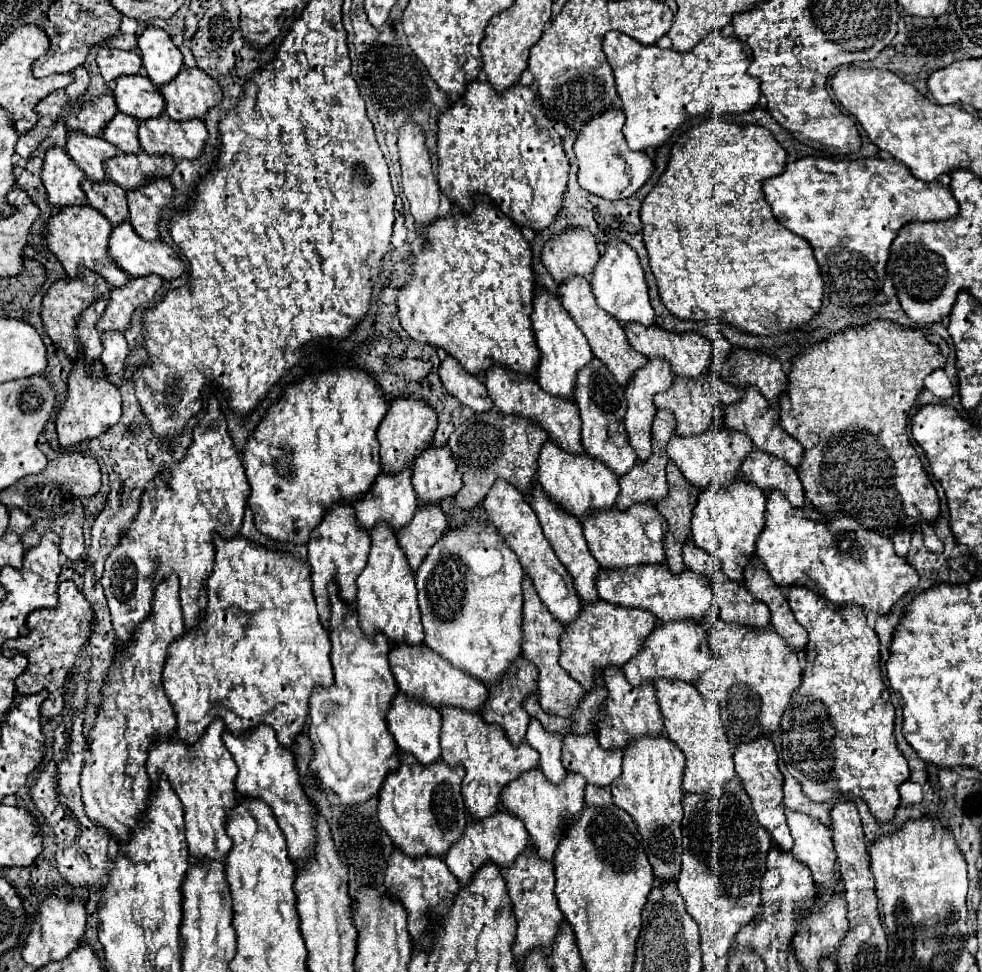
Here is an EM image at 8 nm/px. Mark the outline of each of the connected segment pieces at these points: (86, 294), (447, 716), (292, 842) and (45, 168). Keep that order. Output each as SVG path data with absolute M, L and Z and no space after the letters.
M80 268L80 272L76 274L76 278L72 280L58 280L54 282L44 300L42 300L42 310L40 310L40 318L42 318L42 324L44 324L44 330L46 334L50 336L50 340L54 344L58 344L70 360L76 360L76 354L78 354L78 342L76 342L76 320L80 316L80 312L84 308L88 308L90 304L94 304L98 298L110 298L110 288L106 284L106 280L88 270L88 268Z
M442 708L442 760L448 764L460 764L466 770L462 780L462 796L472 818L486 818L498 810L502 788L516 780L522 772L538 766L538 752L530 744L512 748L508 738L496 724L484 724L484 718L474 712L460 712L460 708Z
M262 724L260 728L252 728L252 732L244 732L244 736L234 736L232 732L224 730L222 742L238 766L236 776L238 794L258 800L262 798L272 808L278 820L278 826L288 844L290 860L292 862L296 860L298 864L300 860L308 860L312 856L312 850L316 848L316 830L312 828L314 806L300 788L300 776L296 772L292 752L276 740L272 728L268 728L266 724Z
M48 148L42 164L42 184L48 192L50 204L56 208L86 204L86 196L80 188L82 180L84 172L72 162L64 148Z

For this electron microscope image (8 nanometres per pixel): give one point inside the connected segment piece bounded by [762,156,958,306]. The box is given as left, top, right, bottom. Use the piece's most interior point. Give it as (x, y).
(850, 211)

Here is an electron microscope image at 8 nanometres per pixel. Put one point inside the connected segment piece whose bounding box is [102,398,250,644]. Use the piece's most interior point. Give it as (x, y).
(181, 508)

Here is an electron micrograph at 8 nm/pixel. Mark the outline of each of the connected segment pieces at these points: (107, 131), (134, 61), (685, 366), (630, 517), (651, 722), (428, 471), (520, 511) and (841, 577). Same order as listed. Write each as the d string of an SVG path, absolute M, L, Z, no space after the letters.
M118 112L102 132L102 138L114 144L120 152L140 152L140 142L138 142L138 120L132 116L126 116Z
M102 46L96 54L96 64L106 84L112 84L120 74L140 74L142 60L134 50L118 50Z
M624 324L628 342L632 348L636 348L638 352L642 352L644 356L662 356L672 364L672 372L676 376L684 376L684 378L696 378L704 372L710 370L710 366L714 364L714 360L718 360L718 356L712 352L710 342L698 334L698 332L684 332L684 334L676 334L670 330L664 330L662 326L652 324L652 328L644 328L642 324Z
M632 504L628 512L614 508L614 512L600 512L600 516L592 516L592 520L582 520L582 532L588 542L588 550L602 568L628 568L664 562L663 542L667 528L665 518L652 504Z
M608 668L604 672L604 682L608 688L608 700L604 700L604 720L596 720L598 740L604 748L626 748L636 736L644 734L662 734L664 722L658 708L654 684L644 684L644 688L632 688L628 680L624 680L624 672L620 668Z
M432 444L424 452L420 452L412 466L412 484L418 494L420 504L440 504L442 498L456 496L456 492L462 488L462 472L460 472L450 448Z
M496 480L496 484L488 490L488 494L484 498L484 508L486 508L488 520L500 530L500 534L504 536L508 546L516 548L520 564L524 566L526 574L532 578L540 600L548 606L552 616L556 616L556 620L560 620L562 624L572 622L580 610L580 598L576 594L572 576L568 574L564 564L558 560L556 552L552 552L552 546L548 544L546 536L542 534L540 522L538 522L534 510L530 508L530 504L526 502L526 496L522 496L516 490L516 486L508 484L506 480Z
M770 492L768 494L768 502L766 502L766 522L764 522L764 528L756 540L756 556L764 562L764 566L768 568L772 580L780 586L780 588L788 588L788 586L806 586L806 588L812 588L812 582L816 586L816 590L828 598L830 602L834 604L860 604L864 610L874 610L878 614L888 614L890 608L908 592L912 590L916 584L918 584L918 574L916 570L904 560L900 558L896 552L894 552L894 544L892 544L892 538L890 536L880 536L880 532L868 532L868 528L860 528L860 524L856 524L856 520L848 520L848 516L824 516L824 512L820 512L818 508L792 508L792 504L788 504L788 500L784 500L784 496L780 496L780 492Z

